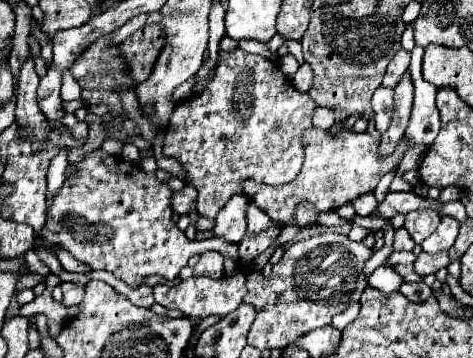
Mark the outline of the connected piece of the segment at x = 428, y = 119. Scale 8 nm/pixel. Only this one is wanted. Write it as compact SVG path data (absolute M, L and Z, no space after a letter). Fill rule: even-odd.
M414 48L412 50L412 62L410 62L410 76L414 80L414 104L412 104L412 114L410 114L410 122L408 122L408 130L406 134L414 144L426 144L430 146L434 142L434 138L438 136L440 130L440 114L436 108L436 92L438 88L428 84L422 78L420 72L420 64L422 64L422 48Z

